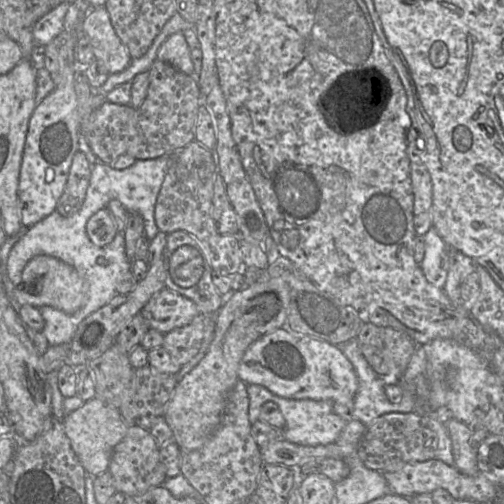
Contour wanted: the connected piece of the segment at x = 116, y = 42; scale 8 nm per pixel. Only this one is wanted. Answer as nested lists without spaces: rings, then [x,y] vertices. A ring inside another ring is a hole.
[[[105,7],[92,8],[82,19],[83,34],[88,37],[93,49],[96,61],[102,63],[109,74],[116,74],[125,70],[132,61],[132,58],[117,36],[109,14]]]

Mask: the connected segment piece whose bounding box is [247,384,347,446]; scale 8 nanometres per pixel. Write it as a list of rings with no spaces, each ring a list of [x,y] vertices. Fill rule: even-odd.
[[[249,384],[247,389],[257,394],[258,414],[261,406],[266,402],[274,402],[285,418],[285,427],[282,431],[282,439],[305,446],[327,445],[333,443],[341,435],[347,422],[338,416],[333,410],[333,402],[316,401],[310,399],[287,399],[273,394],[267,388]]]

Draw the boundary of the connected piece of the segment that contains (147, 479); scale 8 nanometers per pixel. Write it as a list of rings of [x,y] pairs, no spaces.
[[[129,426],[125,437],[114,447],[108,467],[117,491],[127,496],[136,496],[163,485],[168,477],[159,449],[149,430],[140,426]]]

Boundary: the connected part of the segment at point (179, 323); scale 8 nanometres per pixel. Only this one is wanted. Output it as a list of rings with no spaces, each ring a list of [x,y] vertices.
[[[163,288],[147,302],[140,314],[150,329],[166,334],[189,324],[200,312],[192,300]]]

